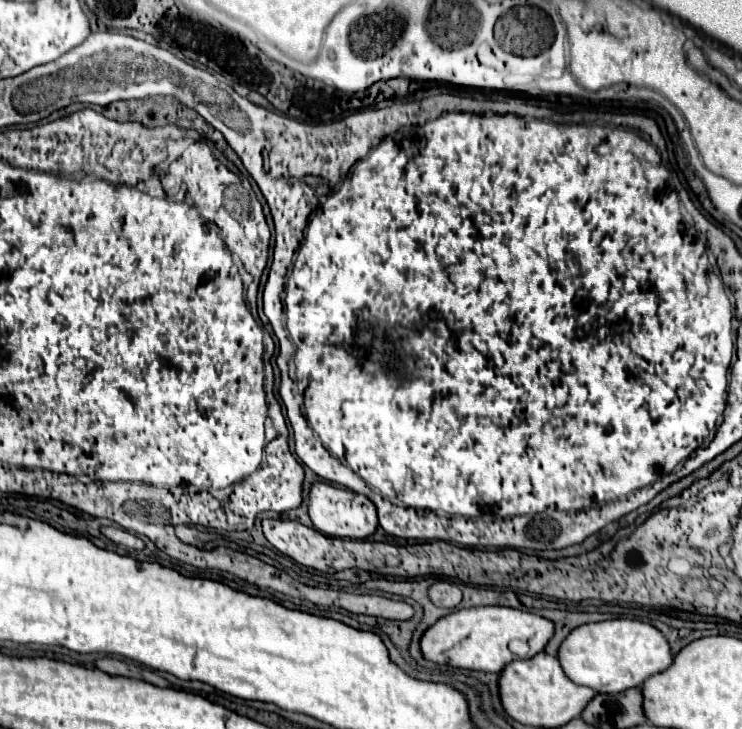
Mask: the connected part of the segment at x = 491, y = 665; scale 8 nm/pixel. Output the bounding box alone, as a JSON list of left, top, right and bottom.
[419,605,553,673]

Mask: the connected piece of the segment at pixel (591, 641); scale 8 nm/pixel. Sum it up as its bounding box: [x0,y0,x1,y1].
[557,619,673,693]

